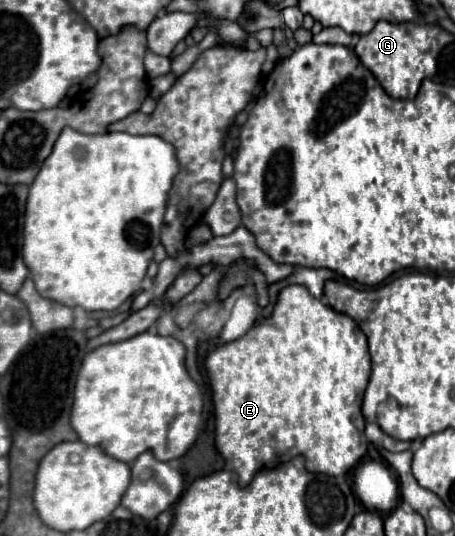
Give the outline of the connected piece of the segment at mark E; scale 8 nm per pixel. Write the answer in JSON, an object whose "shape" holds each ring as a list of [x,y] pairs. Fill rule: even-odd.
{"shape":[[[288,285],[278,293],[278,301],[274,305],[274,311],[270,317],[256,323],[244,337],[228,341],[218,345],[208,357],[204,359],[204,367],[208,371],[210,387],[212,387],[212,401],[214,401],[214,415],[216,415],[216,447],[225,460],[225,468],[234,471],[238,476],[238,485],[246,487],[254,473],[262,467],[272,467],[278,463],[284,463],[296,455],[304,455],[306,469],[312,473],[326,473],[326,475],[344,475],[348,469],[352,469],[362,455],[366,453],[366,437],[364,437],[364,417],[360,411],[362,397],[370,379],[370,353],[366,335],[360,331],[356,321],[344,313],[336,313],[332,307],[324,305],[320,299],[312,297],[304,285]]]}

